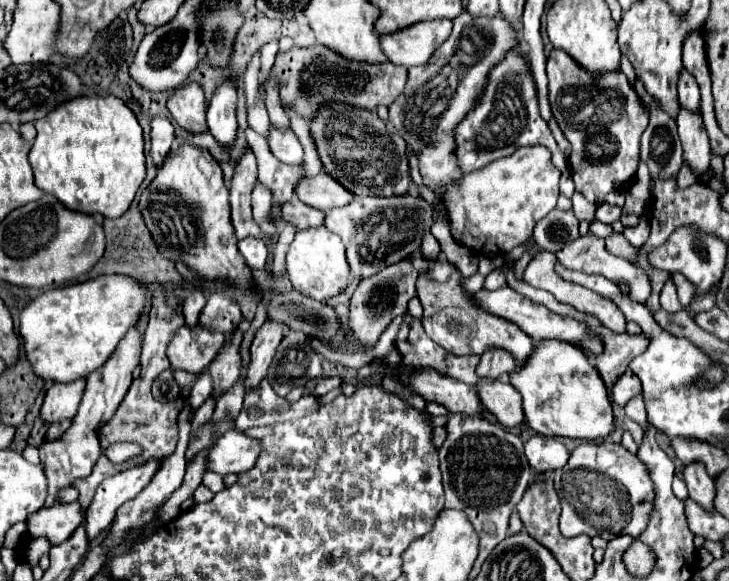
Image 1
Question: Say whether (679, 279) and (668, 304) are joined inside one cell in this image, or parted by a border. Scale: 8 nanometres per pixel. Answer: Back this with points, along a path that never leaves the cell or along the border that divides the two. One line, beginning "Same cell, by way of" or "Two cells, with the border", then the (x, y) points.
Two cells, with the border (671, 275), (674, 284), (677, 288), (679, 302), (685, 308)

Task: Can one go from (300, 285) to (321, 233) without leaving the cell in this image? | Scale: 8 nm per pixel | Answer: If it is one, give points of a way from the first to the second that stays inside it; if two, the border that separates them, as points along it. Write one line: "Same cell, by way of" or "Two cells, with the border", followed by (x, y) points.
Same cell, by way of (314, 260)

